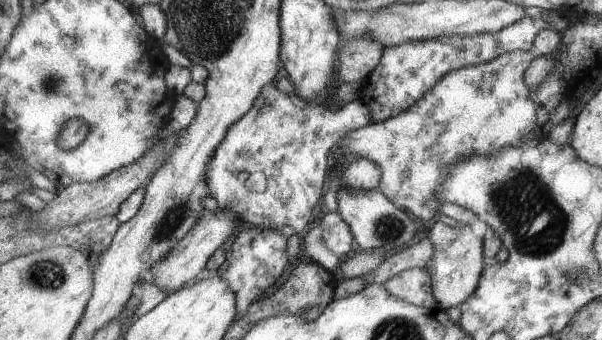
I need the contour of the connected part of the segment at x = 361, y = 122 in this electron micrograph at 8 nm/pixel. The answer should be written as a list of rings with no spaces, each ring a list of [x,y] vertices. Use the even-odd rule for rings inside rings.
[[[268,83],[253,109],[240,122],[231,126],[225,142],[215,150],[209,162],[209,194],[220,209],[231,210],[246,225],[278,231],[291,226],[301,237],[312,228],[313,212],[322,202],[331,175],[331,148],[353,130],[360,130],[373,123],[371,110],[363,100],[353,100],[337,108],[311,104],[295,94],[285,94],[275,83]]]

